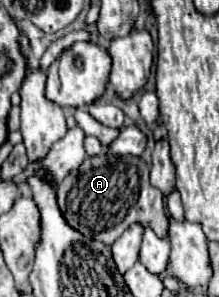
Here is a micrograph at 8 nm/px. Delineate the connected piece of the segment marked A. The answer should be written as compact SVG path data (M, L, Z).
M87 156L83 164L57 186L57 204L65 222L85 238L111 246L133 222L145 222L159 238L167 238L169 220L163 210L163 196L155 188L151 196L149 164L139 156Z

